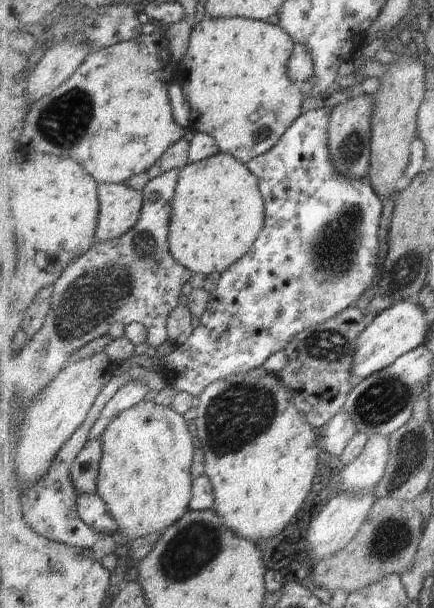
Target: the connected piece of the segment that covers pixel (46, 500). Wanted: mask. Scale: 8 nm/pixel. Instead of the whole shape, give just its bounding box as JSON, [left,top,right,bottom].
[22,364,169,551]

